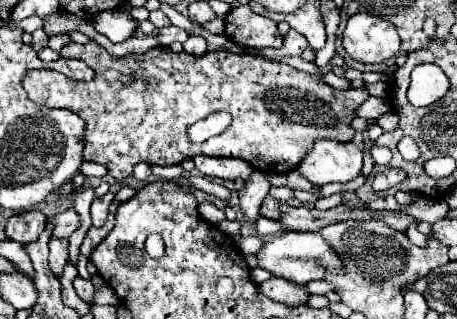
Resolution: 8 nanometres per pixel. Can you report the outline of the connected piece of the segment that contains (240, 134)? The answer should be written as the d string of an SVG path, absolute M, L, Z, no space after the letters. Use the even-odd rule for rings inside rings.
M89 41L87 45L77 45L77 43L69 43L61 49L63 57L75 57L75 59L81 59L85 61L93 71L95 71L95 79L85 83L85 81L75 81L75 79L65 79L61 75L57 75L57 71L45 71L45 69L39 69L39 71L27 71L25 73L25 79L23 79L23 87L29 95L31 101L39 103L39 105L47 105L47 107L65 107L65 109L71 109L73 113L77 113L81 119L85 119L85 149L83 149L83 161L91 161L91 163L99 163L99 165L105 165L107 167L107 173L115 179L125 179L133 173L133 167L139 163L139 161L145 161L145 163L157 163L157 165L179 165L183 159L187 157L197 157L197 155L209 155L209 157L239 157L239 159L245 159L253 169L259 169L263 173L287 173L291 169L295 169L299 165L299 161L303 159L303 155L307 153L309 147L313 147L313 141L315 139L335 139L335 141L351 141L353 135L355 135L355 129L351 127L351 121L355 119L355 111L357 107L367 99L367 93L363 89L347 89L347 91L339 91L339 89L333 89L329 85L325 85L321 79L317 79L317 75L311 75L311 73L303 73L303 71L297 71L289 65L283 65L283 63L271 63L267 59L257 59L253 55L235 55L235 53L227 53L223 49L217 49L217 51L211 51L211 53L205 53L203 57L193 57L193 55L187 55L187 53L173 53L171 49L167 47L157 47L145 55L127 55L127 57L113 57L109 55L99 43L95 41ZM215 111L227 111L231 113L233 117L233 123L231 123L231 129L227 129L225 133L221 135L215 135L211 139L207 139L205 143L191 143L187 139L187 127L199 119L205 119L207 115L215 113Z

